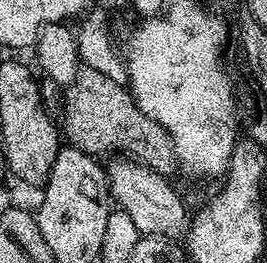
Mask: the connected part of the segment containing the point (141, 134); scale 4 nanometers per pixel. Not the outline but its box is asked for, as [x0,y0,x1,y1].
[61,66,176,175]

